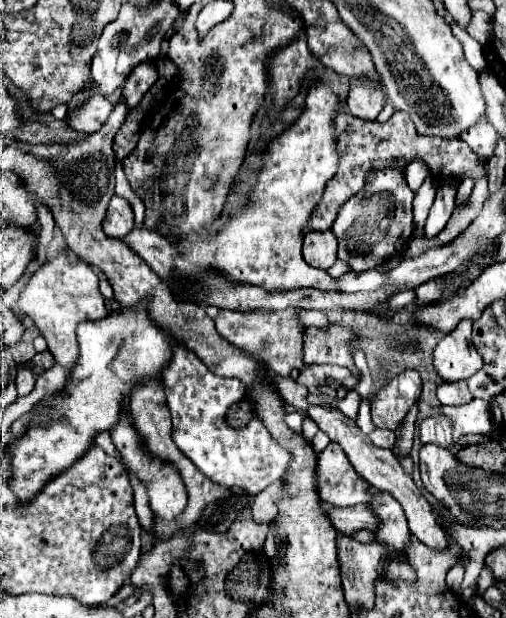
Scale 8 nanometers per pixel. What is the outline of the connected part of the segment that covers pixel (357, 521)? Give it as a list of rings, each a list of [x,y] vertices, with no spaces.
[[[355,505],[347,509],[327,507],[327,513],[331,513],[331,521],[335,521],[335,527],[343,535],[351,535],[359,529],[369,529],[377,533],[379,529],[379,517],[375,517],[371,505]]]

